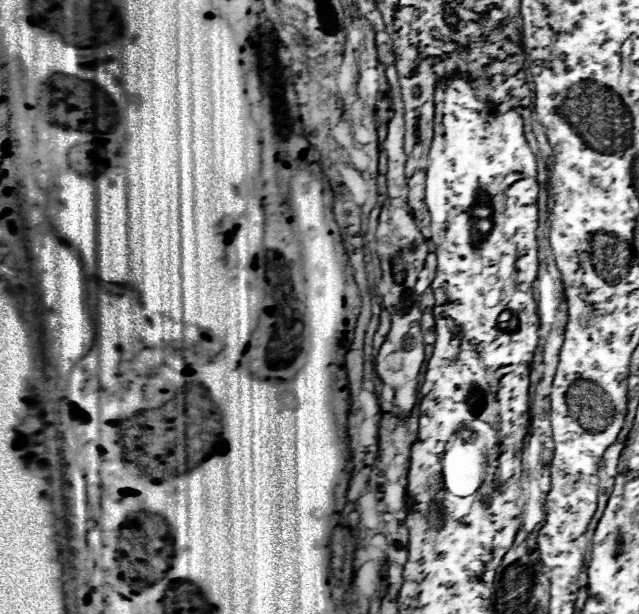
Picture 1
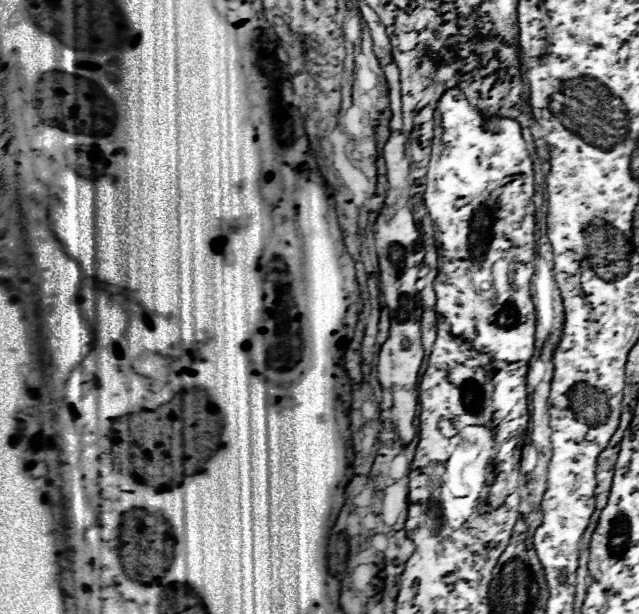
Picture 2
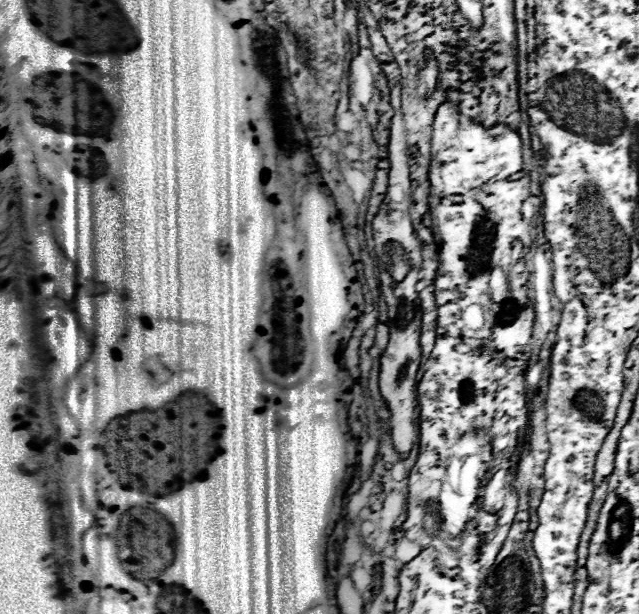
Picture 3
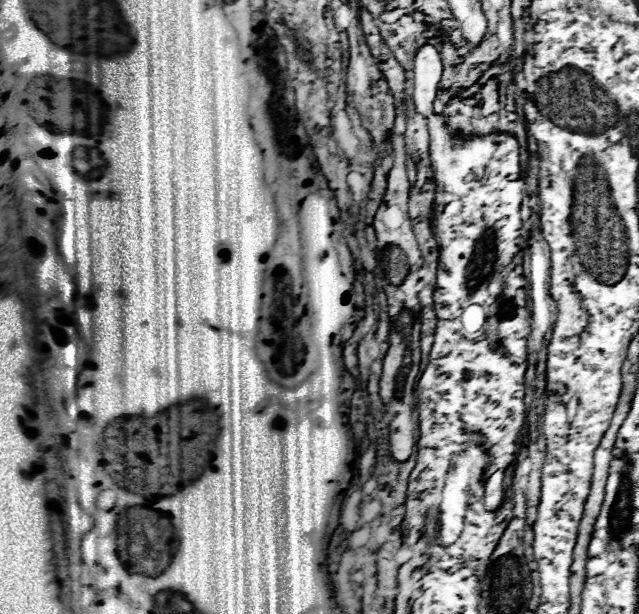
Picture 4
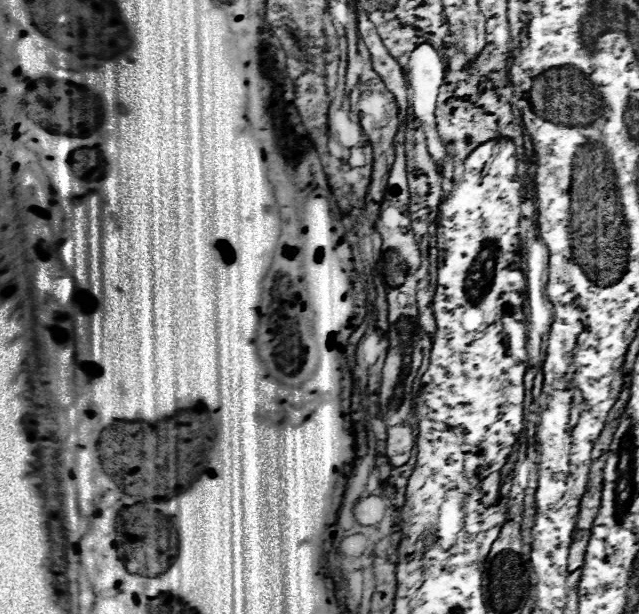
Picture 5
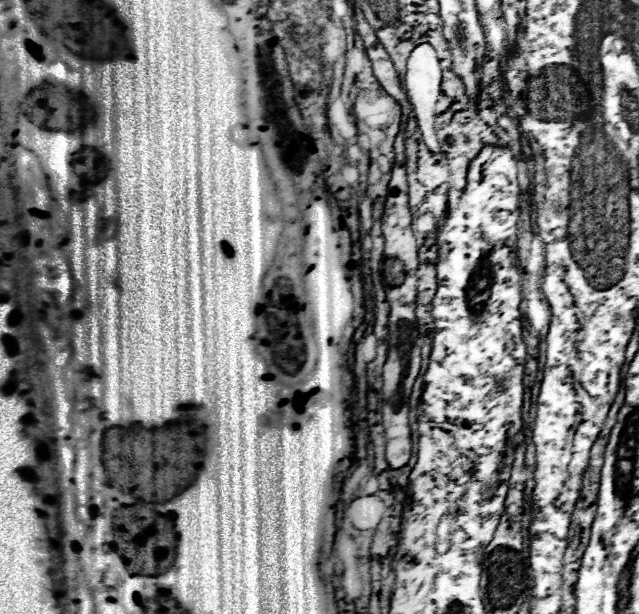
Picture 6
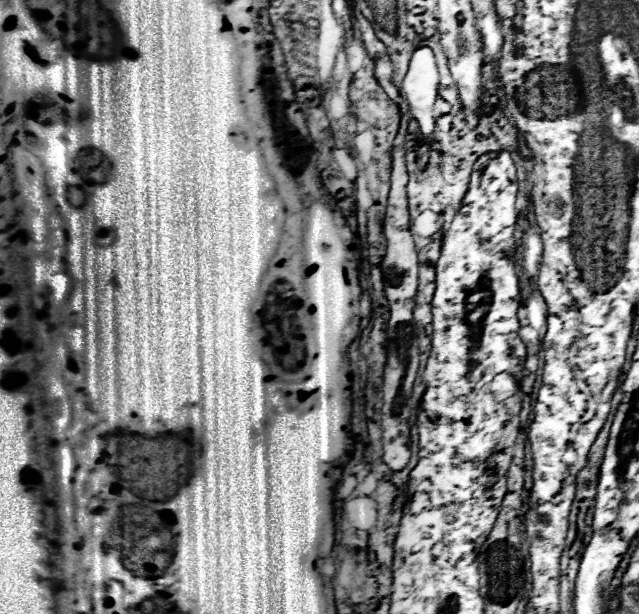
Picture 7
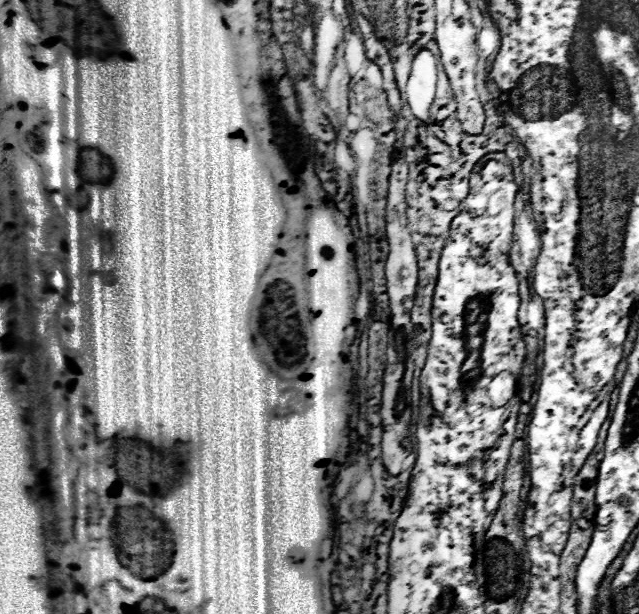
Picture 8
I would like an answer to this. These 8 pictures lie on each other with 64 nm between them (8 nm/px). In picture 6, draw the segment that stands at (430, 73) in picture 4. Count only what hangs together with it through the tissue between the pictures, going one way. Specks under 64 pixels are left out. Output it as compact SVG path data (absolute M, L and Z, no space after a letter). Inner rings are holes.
M430 44L416 46L408 58L408 72L402 88L408 94L420 130L424 124L430 124L430 116L436 116L434 106L440 96L440 82L442 70L434 48Z

